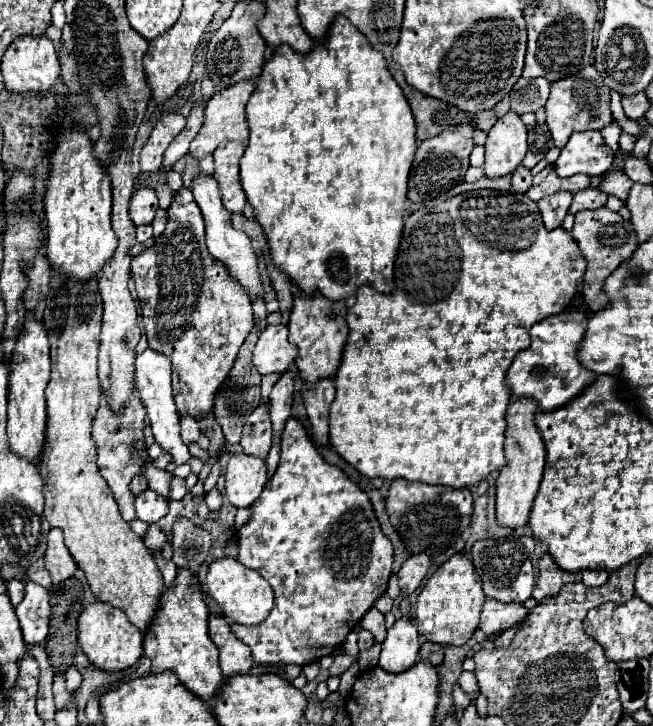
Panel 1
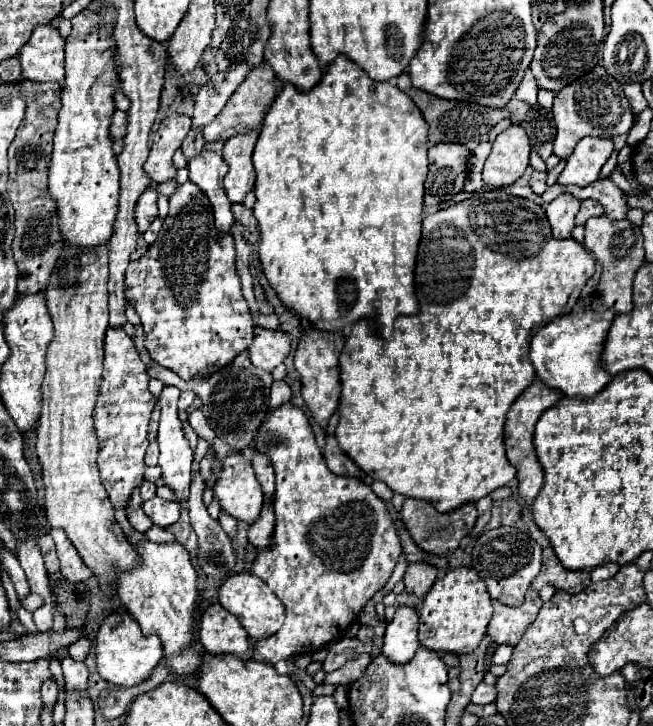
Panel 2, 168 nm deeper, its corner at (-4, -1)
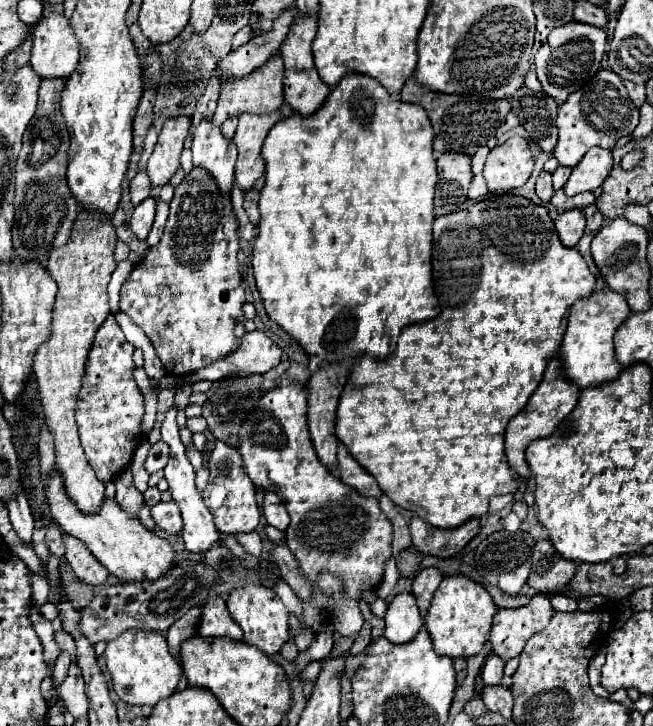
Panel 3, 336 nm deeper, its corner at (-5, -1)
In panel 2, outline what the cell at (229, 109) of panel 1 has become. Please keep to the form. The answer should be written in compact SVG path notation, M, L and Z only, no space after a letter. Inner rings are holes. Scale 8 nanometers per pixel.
M263 64L263 66L255 68L255 70L251 70L249 76L243 80L243 84L239 84L239 88L231 94L231 98L227 100L221 114L203 130L205 142L219 142L219 140L225 142L231 136L241 134L241 132L237 132L241 128L257 130L261 126L261 122L263 122L267 106L273 102L273 98L277 94L277 88L273 86L273 78L275 78L275 72L273 72L273 68L269 64Z

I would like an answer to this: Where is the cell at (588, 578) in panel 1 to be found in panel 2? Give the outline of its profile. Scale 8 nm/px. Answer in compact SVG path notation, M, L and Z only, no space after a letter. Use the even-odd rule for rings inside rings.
M603 564L603 566L597 566L591 570L591 580L605 580L605 578L611 578L615 576L619 570L617 564Z

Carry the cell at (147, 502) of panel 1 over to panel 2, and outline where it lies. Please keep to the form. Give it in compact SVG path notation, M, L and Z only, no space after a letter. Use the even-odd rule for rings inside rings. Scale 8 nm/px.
M153 496L151 500L143 502L143 512L151 518L153 524L157 526L171 526L179 520L179 504L177 502L169 502L169 500L163 500L159 496Z

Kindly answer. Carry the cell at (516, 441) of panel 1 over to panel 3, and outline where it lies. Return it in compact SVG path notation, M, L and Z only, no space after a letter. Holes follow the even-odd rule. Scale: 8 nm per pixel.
M556 358L548 364L544 378L540 382L540 386L536 388L536 392L532 394L532 398L528 400L526 408L516 414L506 428L506 458L510 468L516 474L530 474L530 468L526 464L524 452L528 448L530 442L538 440L538 438L546 438L554 432L554 428L572 412L572 408L578 404L578 396L580 396L580 388L576 388L576 384L568 384L568 380L560 380L560 364L556 364Z

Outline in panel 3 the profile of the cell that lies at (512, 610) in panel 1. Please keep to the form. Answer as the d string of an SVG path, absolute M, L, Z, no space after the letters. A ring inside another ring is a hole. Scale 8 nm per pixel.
M536 594L530 604L522 608L500 608L494 616L494 624L490 630L492 652L504 662L520 656L528 638L548 626L550 618L554 616L552 610L554 608L546 594Z

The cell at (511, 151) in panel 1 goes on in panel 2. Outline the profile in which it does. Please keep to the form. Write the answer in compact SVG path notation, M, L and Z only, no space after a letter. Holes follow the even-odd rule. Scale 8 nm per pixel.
M511 124L503 130L483 168L483 182L491 188L503 188L513 184L529 166L531 144L521 124Z

